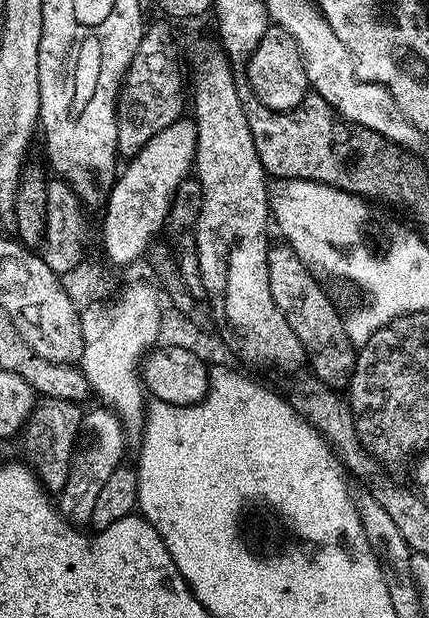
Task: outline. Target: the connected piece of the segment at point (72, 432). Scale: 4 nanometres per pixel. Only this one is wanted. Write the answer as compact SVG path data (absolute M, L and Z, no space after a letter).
M43 397L36 404L27 424L21 430L23 449L27 452L26 464L30 466L36 477L43 482L48 494L58 495L63 492L65 483L69 479L71 458L77 452L75 440L81 437L84 410L74 401Z

